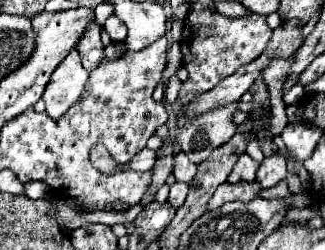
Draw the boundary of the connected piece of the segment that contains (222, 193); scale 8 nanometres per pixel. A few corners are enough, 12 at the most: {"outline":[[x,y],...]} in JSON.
{"outline":[[226,181],[214,191],[208,209],[228,201],[252,201],[262,191],[260,181]]}

